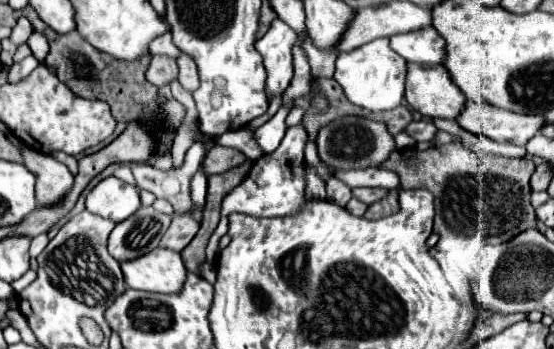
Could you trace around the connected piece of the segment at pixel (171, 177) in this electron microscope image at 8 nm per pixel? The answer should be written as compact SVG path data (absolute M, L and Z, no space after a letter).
M204 135L202 141L196 141L188 151L182 167L172 167L168 171L156 169L146 163L130 163L136 185L140 189L152 191L156 197L172 203L176 213L184 213L192 209L190 199L190 181L192 175L200 169L202 159L206 155L206 145L212 141L212 135Z

